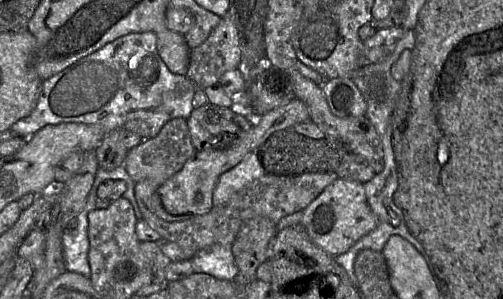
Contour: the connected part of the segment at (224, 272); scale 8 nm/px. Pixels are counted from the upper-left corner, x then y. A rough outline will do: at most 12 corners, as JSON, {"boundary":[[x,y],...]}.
{"boundary":[[232,244],[203,248],[194,273],[233,280],[238,273]]}

